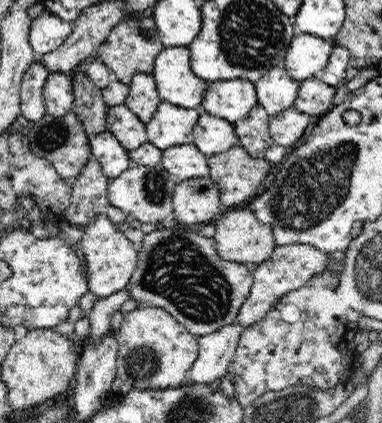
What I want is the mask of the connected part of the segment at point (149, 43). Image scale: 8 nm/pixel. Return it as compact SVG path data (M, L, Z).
M132 15L120 21L110 30L108 38L98 47L98 60L106 68L111 70L114 78L123 84L129 85L131 78L138 73L150 74L153 72L154 60L156 56L164 50L166 46L160 41L154 17L139 17Z

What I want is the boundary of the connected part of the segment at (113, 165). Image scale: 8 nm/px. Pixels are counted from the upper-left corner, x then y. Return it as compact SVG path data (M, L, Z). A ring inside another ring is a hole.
M108 130L89 136L93 159L100 163L106 177L116 178L121 172L132 166L129 151L122 147L113 132Z

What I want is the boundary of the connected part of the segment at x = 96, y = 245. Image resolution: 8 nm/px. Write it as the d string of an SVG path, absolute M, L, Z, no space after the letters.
M104 214L96 216L94 221L83 228L81 246L86 258L88 290L101 299L127 288L137 266L138 248Z

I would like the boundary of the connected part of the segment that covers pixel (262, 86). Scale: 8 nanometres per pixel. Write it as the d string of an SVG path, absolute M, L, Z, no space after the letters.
M274 67L255 82L257 100L270 117L294 107L300 91L300 82L288 75L285 67Z

